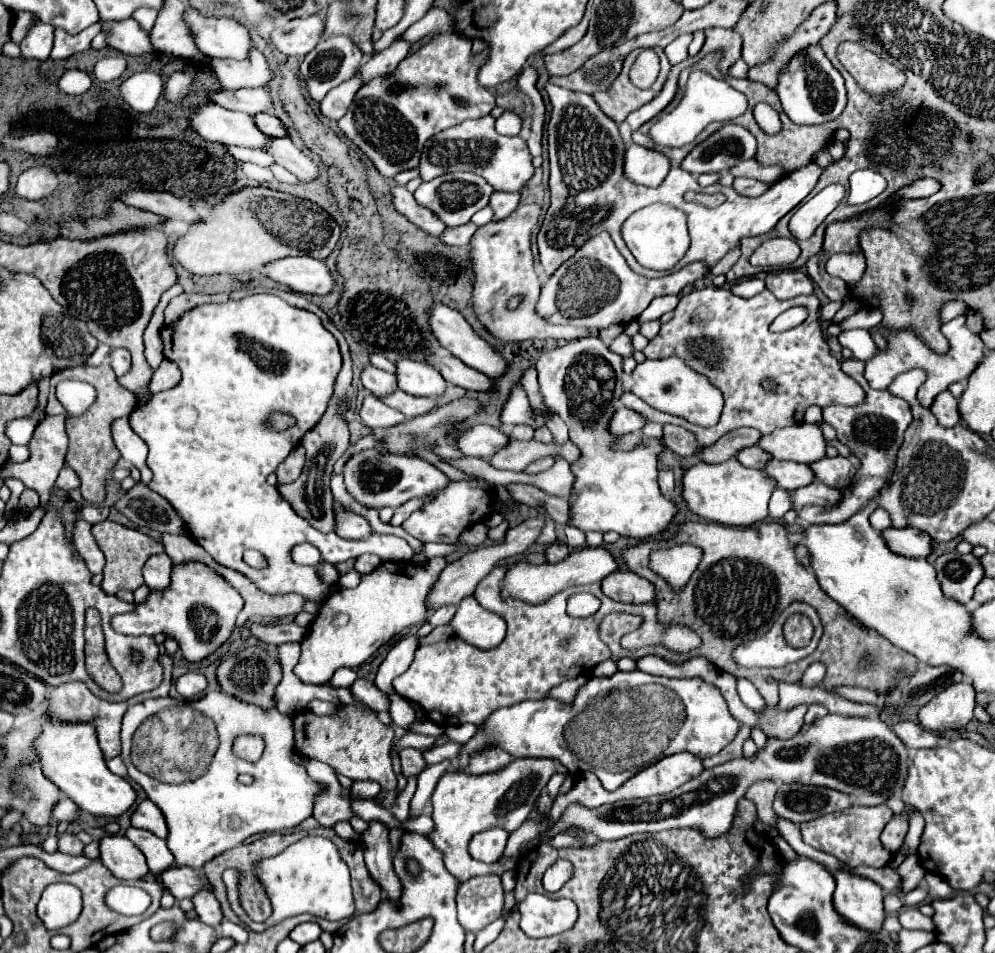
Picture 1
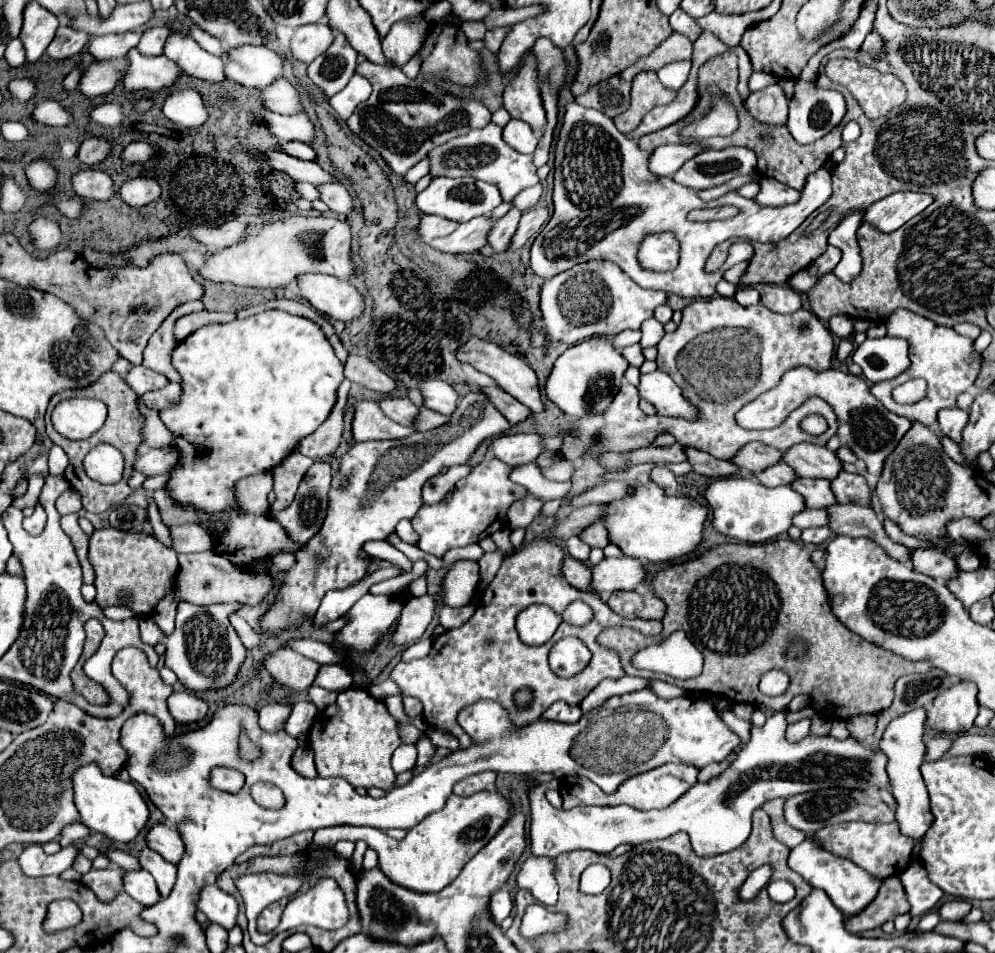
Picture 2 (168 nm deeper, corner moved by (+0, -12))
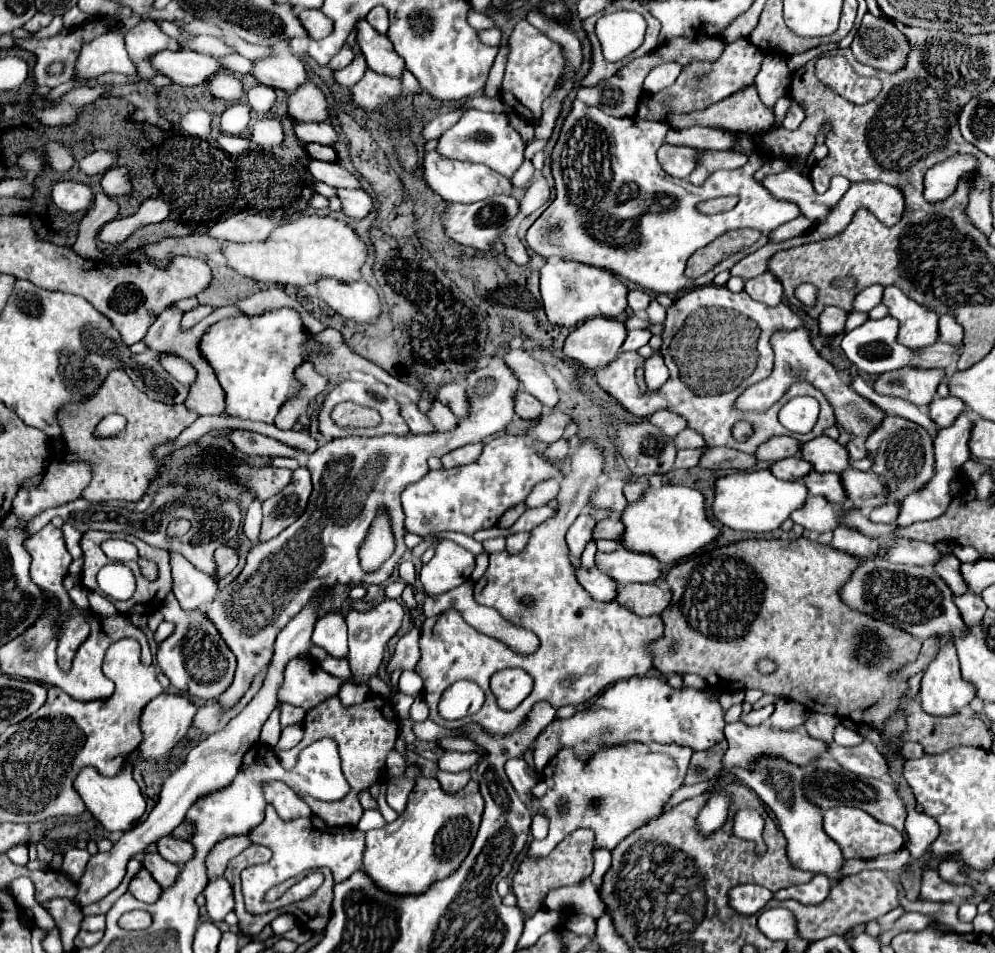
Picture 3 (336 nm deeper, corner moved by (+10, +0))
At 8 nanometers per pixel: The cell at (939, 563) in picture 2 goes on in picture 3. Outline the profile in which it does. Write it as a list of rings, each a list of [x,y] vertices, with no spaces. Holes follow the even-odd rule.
[[[942,555],[942,561],[936,563],[936,571],[938,575],[946,581],[946,585],[952,589],[954,595],[962,595],[968,593],[968,585],[960,573],[960,561],[954,555]]]

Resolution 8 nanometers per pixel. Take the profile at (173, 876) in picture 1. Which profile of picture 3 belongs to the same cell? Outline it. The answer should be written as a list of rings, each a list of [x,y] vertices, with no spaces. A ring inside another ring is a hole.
[[[226,879],[210,881],[204,889],[206,909],[212,921],[224,921],[224,917],[234,909],[234,893]]]

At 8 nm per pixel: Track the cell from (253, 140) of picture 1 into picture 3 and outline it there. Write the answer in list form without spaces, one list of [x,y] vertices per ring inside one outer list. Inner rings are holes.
[[[310,159],[308,169],[318,181],[322,181],[330,187],[362,189],[360,181],[352,173],[348,173],[344,167],[340,167],[338,163],[326,163],[326,161],[318,161],[318,159]]]

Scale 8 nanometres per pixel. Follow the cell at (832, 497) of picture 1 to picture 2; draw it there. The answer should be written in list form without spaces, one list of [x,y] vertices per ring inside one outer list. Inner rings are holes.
[[[836,503],[826,507],[826,513],[828,513],[828,525],[834,533],[848,535],[848,537],[872,537],[896,561],[906,563],[910,559],[910,549],[906,549],[904,545],[892,543],[888,539],[888,535],[882,529],[882,521],[876,517],[872,507]]]

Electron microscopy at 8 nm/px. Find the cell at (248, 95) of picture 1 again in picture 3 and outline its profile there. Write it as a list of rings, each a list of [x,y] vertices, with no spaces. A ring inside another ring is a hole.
[[[296,121],[294,133],[298,139],[304,143],[320,143],[320,145],[330,145],[334,147],[338,141],[338,133],[330,123],[302,123]]]

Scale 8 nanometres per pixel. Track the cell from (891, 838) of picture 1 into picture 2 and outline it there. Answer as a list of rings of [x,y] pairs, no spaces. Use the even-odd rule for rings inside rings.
[[[914,709],[910,713],[904,713],[896,719],[892,719],[882,735],[880,749],[888,755],[888,777],[892,781],[892,795],[896,799],[896,821],[900,825],[900,833],[906,837],[912,837],[914,841],[922,839],[932,823],[930,813],[930,801],[926,793],[926,785],[920,775],[920,763],[926,753],[926,747],[922,743],[924,735],[924,723],[926,723],[926,711]]]

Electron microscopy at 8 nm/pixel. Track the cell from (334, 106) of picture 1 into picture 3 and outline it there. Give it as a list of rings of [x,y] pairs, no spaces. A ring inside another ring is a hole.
[[[350,33],[350,37],[348,37],[348,45],[354,49],[356,57],[354,57],[354,61],[352,61],[348,67],[336,71],[336,81],[338,81],[340,85],[344,85],[344,87],[352,87],[352,85],[356,85],[356,83],[362,79],[364,71],[366,71],[366,61],[364,61],[364,57],[362,57],[362,53],[360,53],[356,41],[354,41],[354,33]]]

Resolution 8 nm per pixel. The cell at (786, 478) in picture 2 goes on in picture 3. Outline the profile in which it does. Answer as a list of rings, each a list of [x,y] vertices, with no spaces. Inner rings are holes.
[[[788,457],[784,461],[776,461],[772,465],[772,473],[778,477],[778,479],[784,479],[784,481],[796,481],[796,479],[802,479],[806,477],[808,473],[812,471],[812,465],[800,457]]]

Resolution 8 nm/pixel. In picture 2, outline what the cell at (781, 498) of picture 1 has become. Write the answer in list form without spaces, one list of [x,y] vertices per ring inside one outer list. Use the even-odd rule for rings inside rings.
[[[802,509],[800,513],[796,513],[796,517],[792,517],[792,525],[796,525],[798,529],[806,529],[806,527],[820,527],[828,523],[828,515],[824,509]]]

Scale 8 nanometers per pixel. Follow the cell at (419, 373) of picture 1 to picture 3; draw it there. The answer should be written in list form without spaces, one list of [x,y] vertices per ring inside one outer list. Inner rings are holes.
[[[448,383],[448,385],[442,385],[438,389],[438,401],[448,405],[452,409],[452,413],[456,417],[468,417],[468,411],[470,411],[470,403],[468,403],[468,397],[466,397],[466,387],[464,385],[458,385],[458,383]]]

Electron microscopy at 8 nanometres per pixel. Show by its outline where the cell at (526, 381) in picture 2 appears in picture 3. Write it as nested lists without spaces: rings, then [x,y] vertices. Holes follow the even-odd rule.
[[[512,349],[510,353],[504,355],[504,361],[508,367],[514,369],[526,393],[534,395],[542,405],[550,409],[558,405],[560,397],[558,397],[558,389],[554,381],[546,373],[546,367],[540,361],[536,361],[528,351]]]

